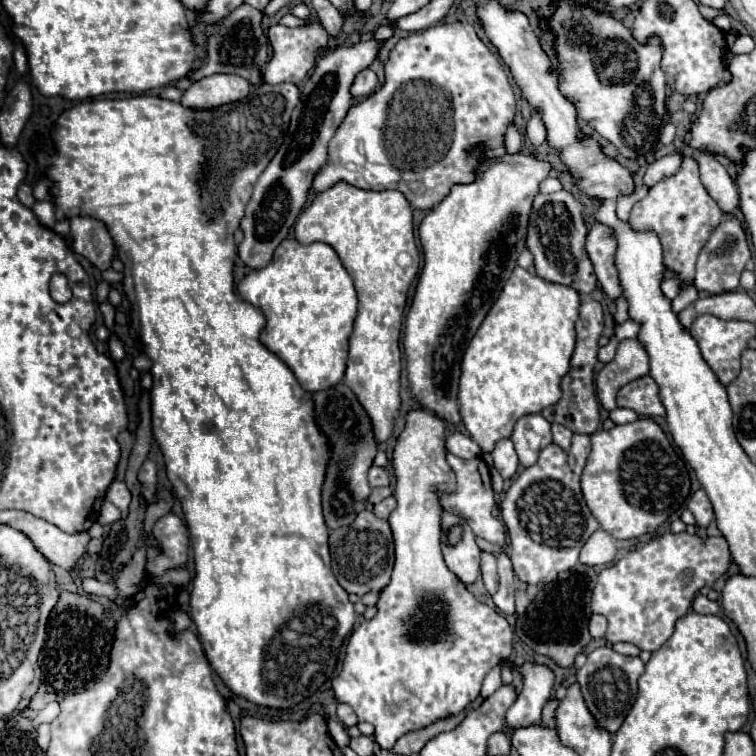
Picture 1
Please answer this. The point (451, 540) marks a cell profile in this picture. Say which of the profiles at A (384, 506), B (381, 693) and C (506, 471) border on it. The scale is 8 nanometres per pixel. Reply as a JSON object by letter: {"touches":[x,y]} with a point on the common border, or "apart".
{"A":"apart","B":{"touches":[443,557]},"C":"apart"}

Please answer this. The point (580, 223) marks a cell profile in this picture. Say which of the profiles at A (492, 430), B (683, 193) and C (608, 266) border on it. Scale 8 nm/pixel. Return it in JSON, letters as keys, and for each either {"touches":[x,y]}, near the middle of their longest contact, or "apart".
{"A":{"touches":[556,282]},"B":"apart","C":{"touches":[587,251]}}

